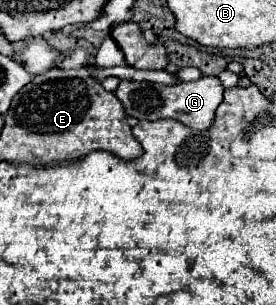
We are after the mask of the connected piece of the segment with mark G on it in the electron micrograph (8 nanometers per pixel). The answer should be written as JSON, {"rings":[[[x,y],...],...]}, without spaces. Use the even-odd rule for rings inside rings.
{"rings":[[[205,76],[195,82],[181,82],[175,86],[123,80],[115,94],[121,100],[127,116],[135,120],[155,122],[163,118],[175,118],[175,120],[181,120],[185,126],[191,126],[193,130],[209,130],[213,126],[215,110],[223,102],[223,90],[225,88],[217,76]]]}

